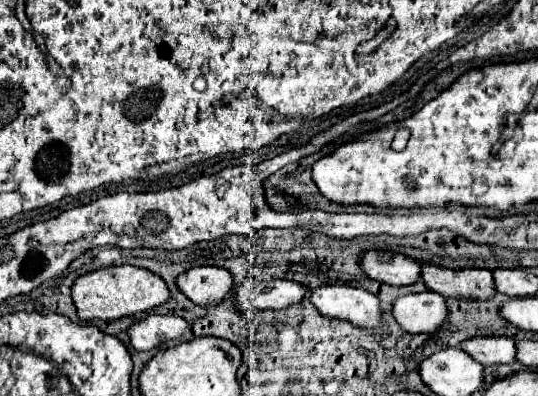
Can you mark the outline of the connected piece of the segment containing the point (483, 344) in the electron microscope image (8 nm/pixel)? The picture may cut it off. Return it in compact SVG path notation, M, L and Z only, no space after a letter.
M473 337L461 343L461 349L467 351L481 365L503 365L515 363L515 341L509 337Z

